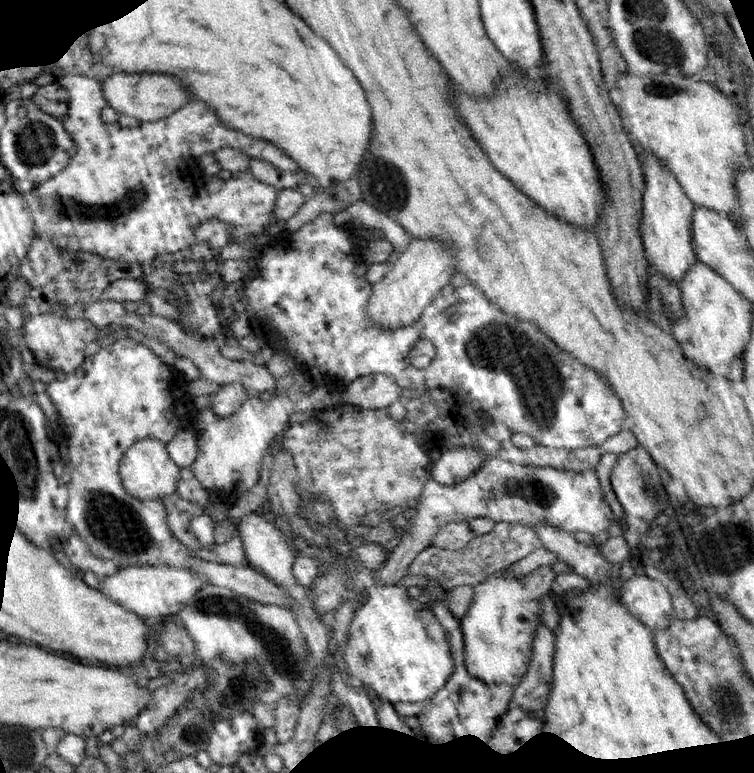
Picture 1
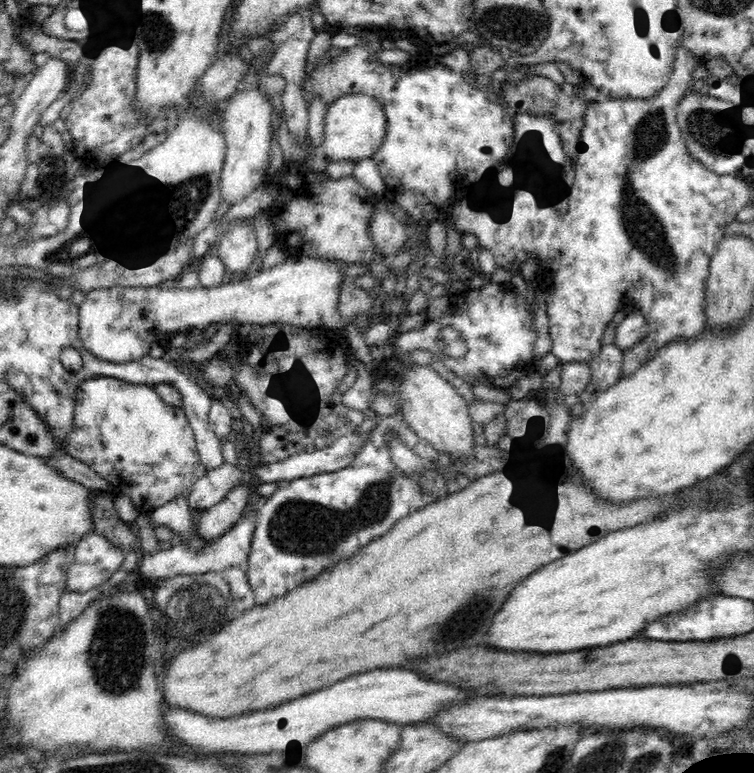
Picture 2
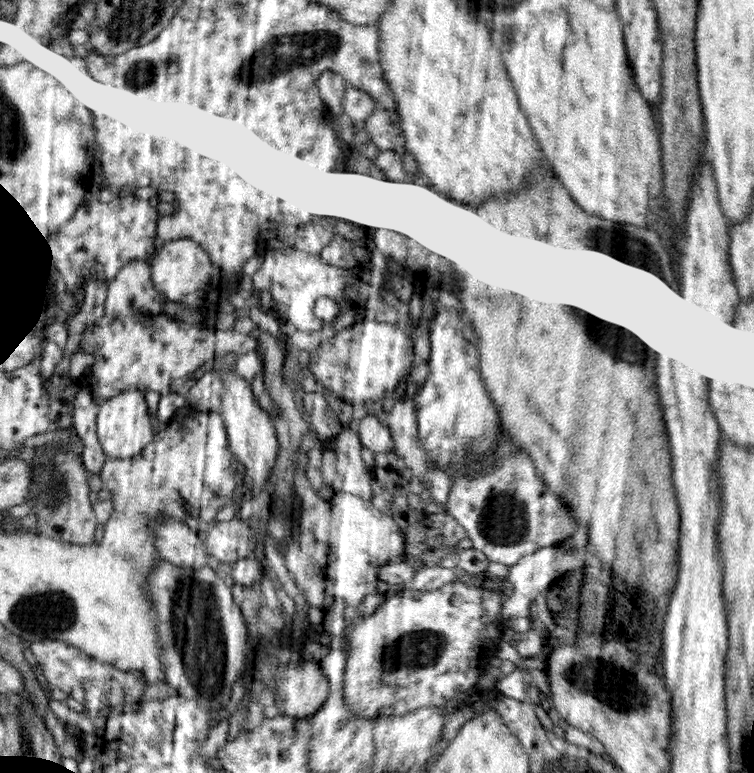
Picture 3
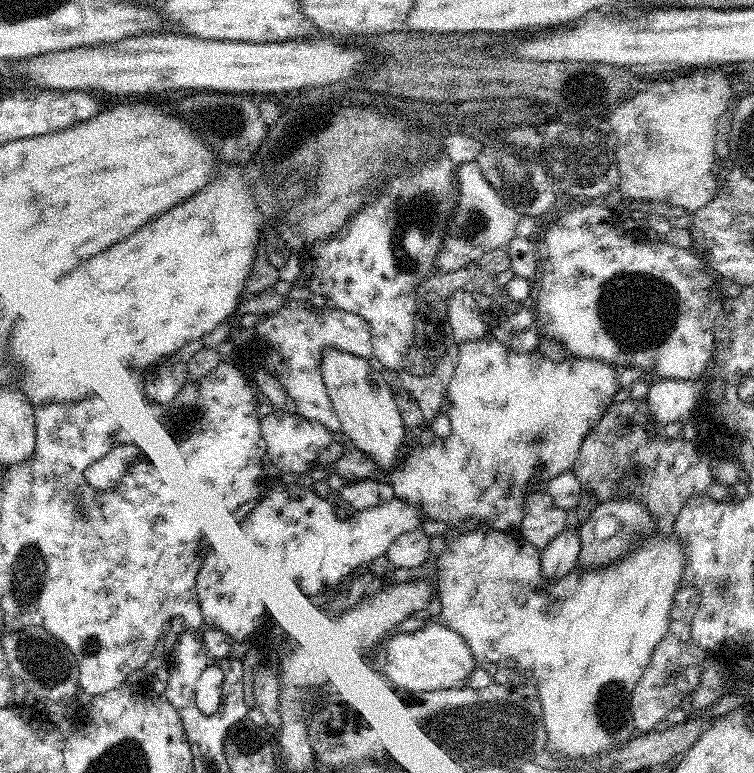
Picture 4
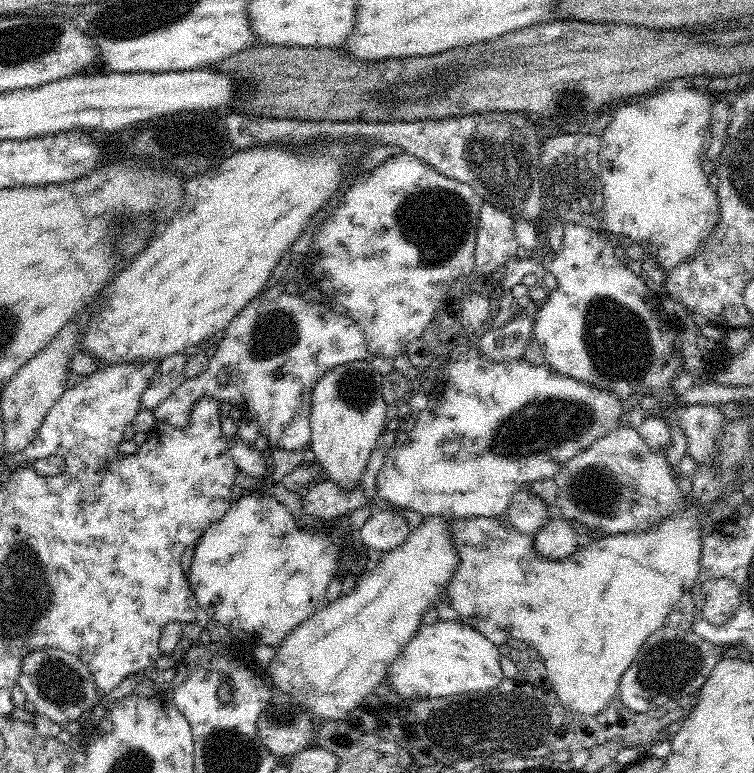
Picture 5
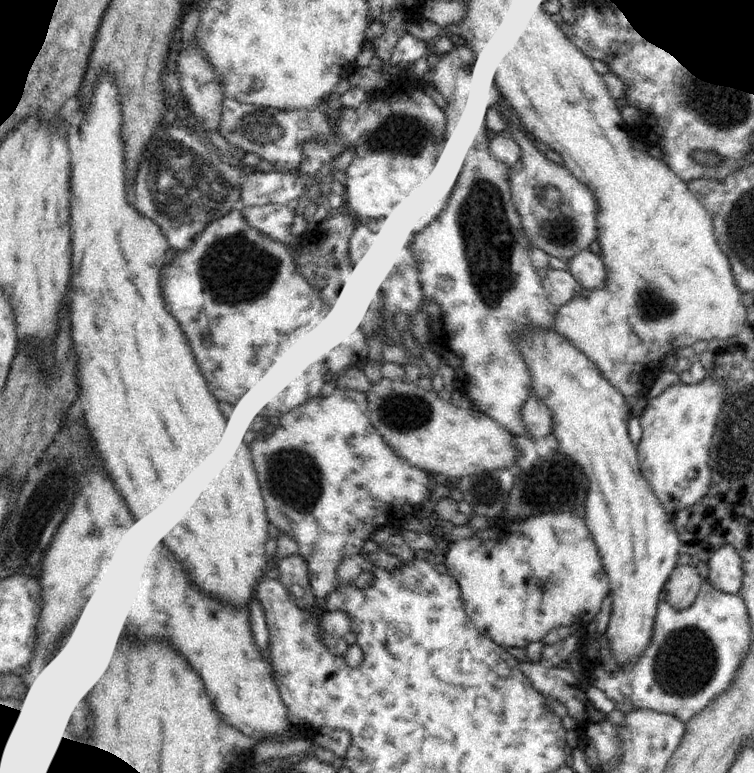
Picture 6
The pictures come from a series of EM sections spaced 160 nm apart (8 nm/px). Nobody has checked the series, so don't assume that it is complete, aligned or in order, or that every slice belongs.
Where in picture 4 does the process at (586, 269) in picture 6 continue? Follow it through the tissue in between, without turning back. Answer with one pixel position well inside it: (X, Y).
(559, 557)

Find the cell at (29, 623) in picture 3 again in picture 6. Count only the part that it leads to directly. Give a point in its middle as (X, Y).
(667, 284)

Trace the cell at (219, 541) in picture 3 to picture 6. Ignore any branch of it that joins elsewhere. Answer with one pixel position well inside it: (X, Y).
(561, 287)

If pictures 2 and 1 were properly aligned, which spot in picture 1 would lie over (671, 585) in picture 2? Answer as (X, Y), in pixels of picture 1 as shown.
(473, 49)

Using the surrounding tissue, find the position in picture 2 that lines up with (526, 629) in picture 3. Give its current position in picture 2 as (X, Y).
(164, 550)

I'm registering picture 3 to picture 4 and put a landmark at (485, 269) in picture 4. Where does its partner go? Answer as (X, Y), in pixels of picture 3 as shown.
(461, 546)

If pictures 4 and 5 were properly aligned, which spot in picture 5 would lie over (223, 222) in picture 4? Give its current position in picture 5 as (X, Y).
(220, 241)

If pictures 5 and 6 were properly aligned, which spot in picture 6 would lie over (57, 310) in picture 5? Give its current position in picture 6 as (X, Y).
(196, 673)

